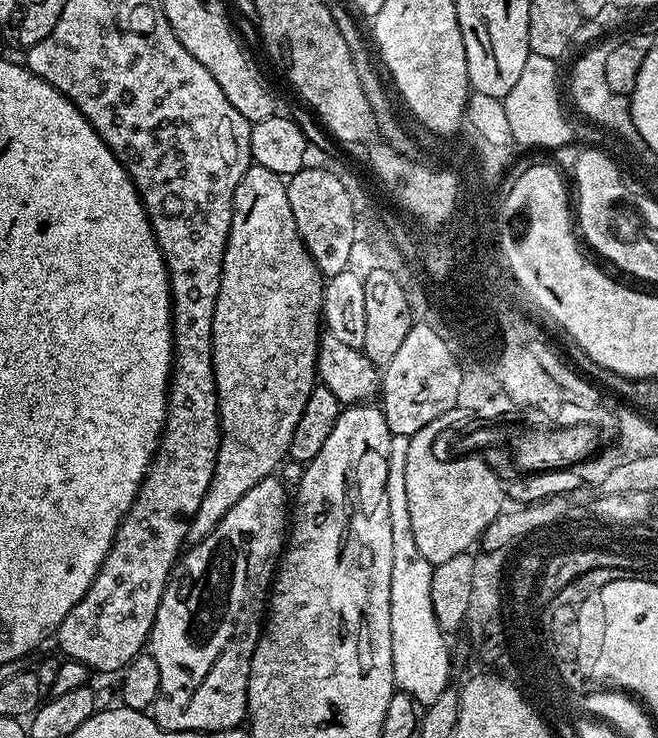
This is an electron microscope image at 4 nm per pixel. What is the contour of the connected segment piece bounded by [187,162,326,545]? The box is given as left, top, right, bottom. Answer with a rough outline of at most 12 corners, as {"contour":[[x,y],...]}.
{"contour":[[249,164],[212,319],[202,542],[286,460],[325,283],[285,177]]}

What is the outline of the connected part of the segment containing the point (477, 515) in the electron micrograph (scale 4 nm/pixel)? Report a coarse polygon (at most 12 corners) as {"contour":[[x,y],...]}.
{"contour":[[434,418],[406,450],[422,558],[469,551],[506,504],[479,455],[440,459]]}

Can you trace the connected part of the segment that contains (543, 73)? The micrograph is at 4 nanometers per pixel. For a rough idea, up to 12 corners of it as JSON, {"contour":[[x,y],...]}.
{"contour":[[529,53],[504,97],[517,145],[575,141],[562,115],[557,61]]}

